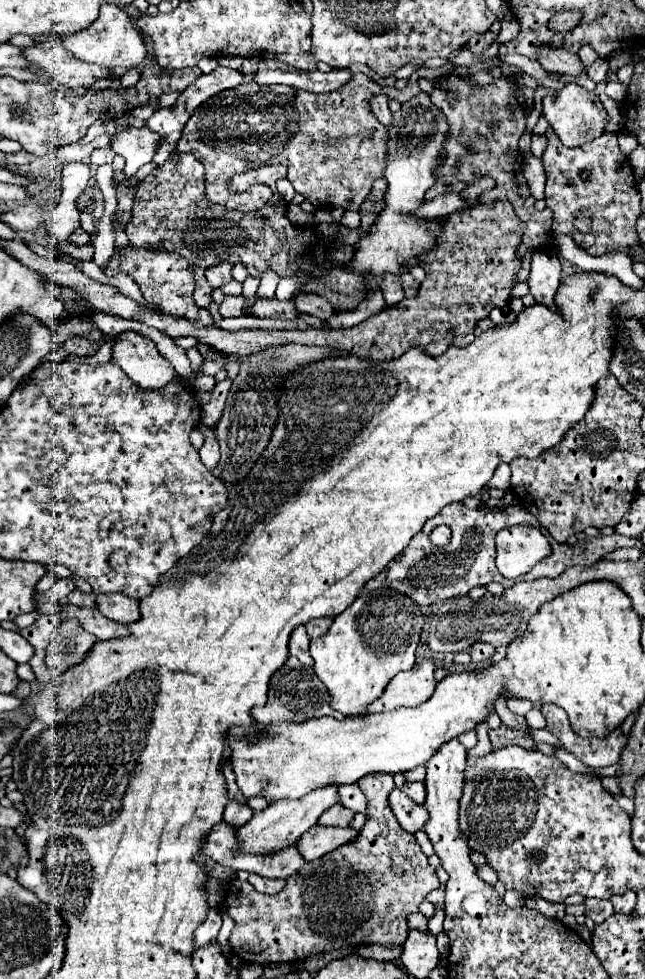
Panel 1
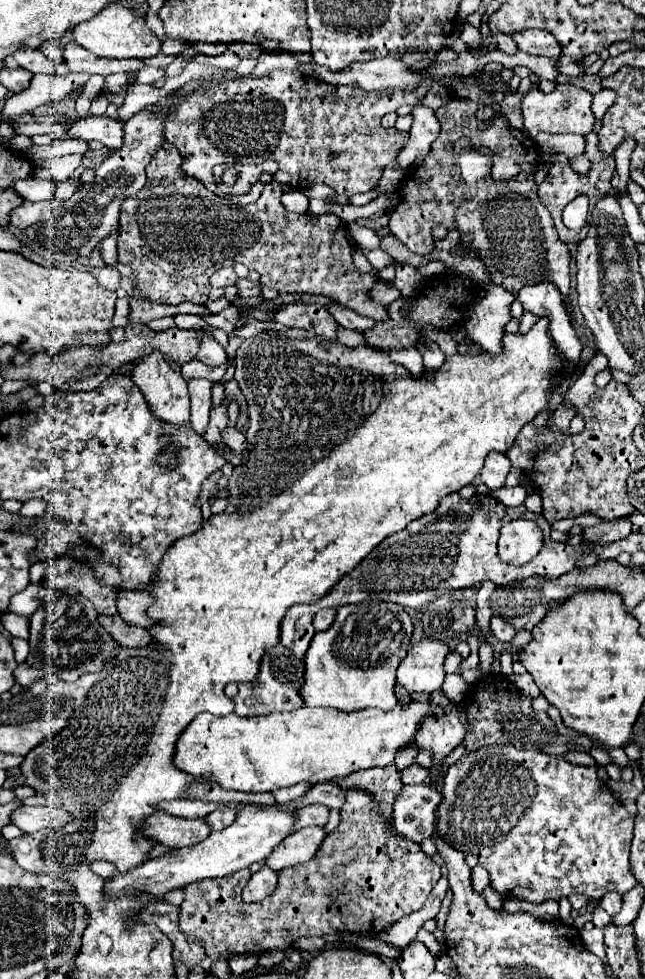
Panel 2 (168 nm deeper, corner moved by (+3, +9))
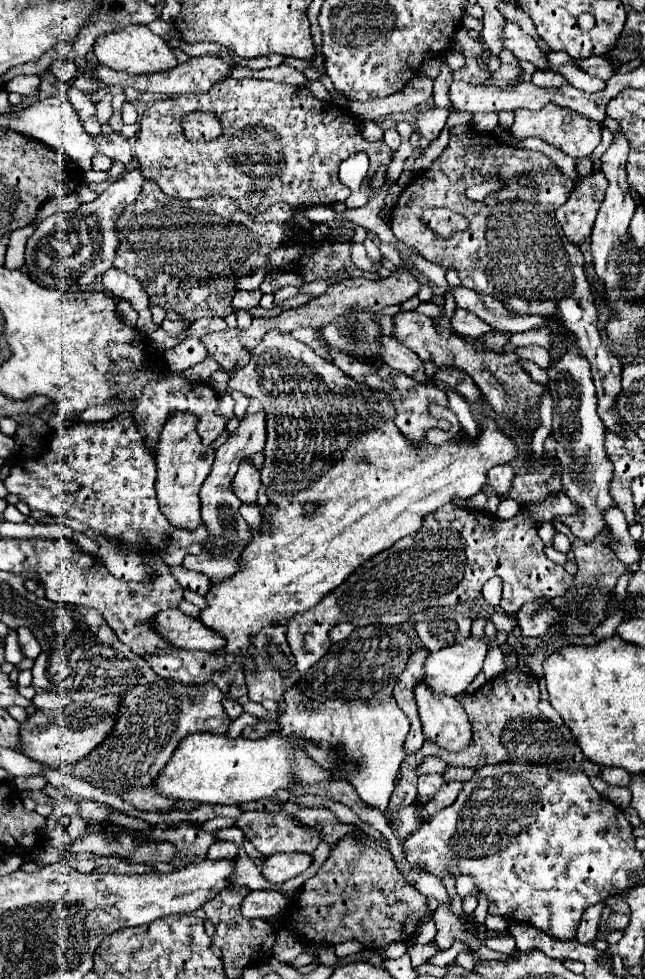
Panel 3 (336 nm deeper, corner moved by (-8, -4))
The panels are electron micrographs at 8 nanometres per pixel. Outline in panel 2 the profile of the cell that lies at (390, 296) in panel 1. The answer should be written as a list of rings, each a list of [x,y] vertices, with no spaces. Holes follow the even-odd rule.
[[[362,249],[362,255],[372,263],[372,267],[374,267],[376,271],[382,271],[386,265],[394,265],[394,263],[396,263],[396,261],[394,261],[386,251],[382,251],[382,249],[372,249],[372,251]]]

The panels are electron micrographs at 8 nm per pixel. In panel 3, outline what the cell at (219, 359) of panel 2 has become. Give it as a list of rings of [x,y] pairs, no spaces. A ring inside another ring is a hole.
[[[217,370],[209,376],[207,386],[213,386],[217,392],[225,392],[227,390],[227,380],[229,380],[229,372],[225,370]]]

